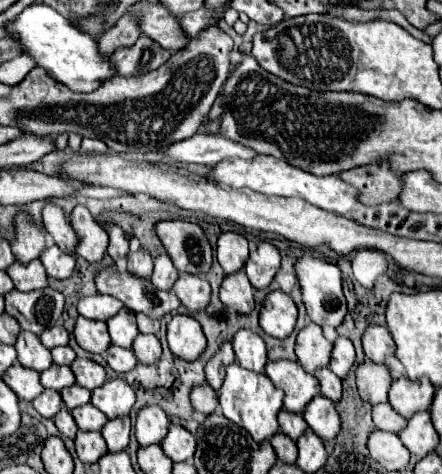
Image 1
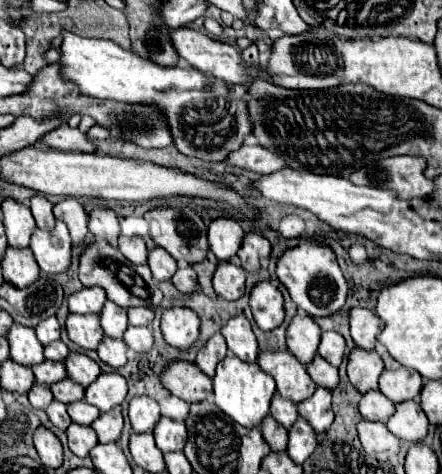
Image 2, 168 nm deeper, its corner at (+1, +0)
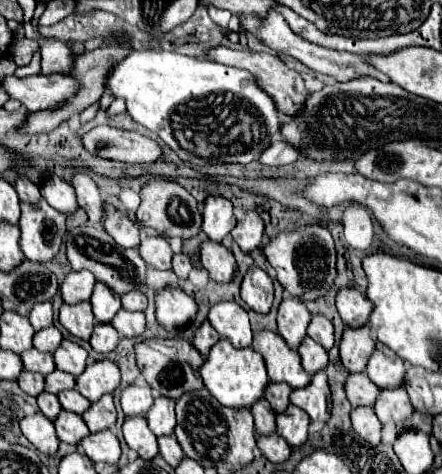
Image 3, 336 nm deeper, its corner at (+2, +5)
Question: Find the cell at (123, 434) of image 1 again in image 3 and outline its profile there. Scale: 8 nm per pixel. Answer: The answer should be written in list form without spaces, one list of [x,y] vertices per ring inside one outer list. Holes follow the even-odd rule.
[[[104,395],[100,401],[92,403],[92,407],[82,415],[90,433],[106,431],[116,423],[116,407],[112,401],[112,395]]]

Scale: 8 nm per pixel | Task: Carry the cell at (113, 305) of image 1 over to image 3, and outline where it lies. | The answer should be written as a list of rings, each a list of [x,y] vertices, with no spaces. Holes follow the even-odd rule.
[[[72,271],[60,287],[64,303],[76,305],[76,303],[88,301],[94,291],[94,283],[96,283],[96,279],[90,271]]]

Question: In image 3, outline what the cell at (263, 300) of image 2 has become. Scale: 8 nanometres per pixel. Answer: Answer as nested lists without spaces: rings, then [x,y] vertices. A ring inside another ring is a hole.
[[[250,267],[242,281],[242,299],[256,313],[266,315],[274,301],[272,279],[260,267]]]

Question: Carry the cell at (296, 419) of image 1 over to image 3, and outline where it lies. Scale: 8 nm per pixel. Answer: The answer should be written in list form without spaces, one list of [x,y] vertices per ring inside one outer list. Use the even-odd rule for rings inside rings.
[[[270,383],[264,399],[272,405],[274,413],[282,413],[290,405],[290,387],[286,383]]]

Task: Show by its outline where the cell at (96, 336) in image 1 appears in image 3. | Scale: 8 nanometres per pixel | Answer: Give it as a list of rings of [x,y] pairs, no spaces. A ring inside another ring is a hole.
[[[78,303],[78,305],[62,305],[60,309],[60,323],[78,339],[84,339],[88,341],[92,331],[94,331],[94,325],[96,325],[96,319],[92,315],[92,307],[90,303]]]

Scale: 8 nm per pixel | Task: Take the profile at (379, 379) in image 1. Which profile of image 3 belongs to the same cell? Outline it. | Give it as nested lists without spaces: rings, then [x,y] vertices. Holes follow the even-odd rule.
[[[364,325],[360,329],[346,327],[340,341],[340,357],[350,373],[364,373],[370,355],[376,349],[376,341],[370,335],[370,327]]]

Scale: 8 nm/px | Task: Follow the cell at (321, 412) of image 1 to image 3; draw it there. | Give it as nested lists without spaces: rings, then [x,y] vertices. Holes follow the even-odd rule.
[[[318,371],[312,377],[308,387],[294,389],[290,393],[290,403],[292,405],[306,411],[312,421],[322,421],[322,423],[326,423],[330,419],[328,399],[330,399],[330,385],[328,385],[326,371]]]

